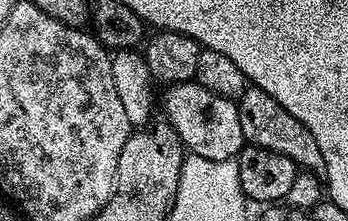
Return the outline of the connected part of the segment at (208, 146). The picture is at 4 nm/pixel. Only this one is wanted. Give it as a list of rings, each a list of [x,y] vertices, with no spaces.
[[[195,81],[174,83],[165,91],[168,92],[165,93],[164,99],[162,95],[163,118],[180,134],[180,142],[191,154],[210,161],[226,161],[227,159],[235,159],[241,149],[246,146],[246,140],[242,133],[242,121],[238,117],[238,106],[233,100],[210,93],[210,89],[206,89]]]

